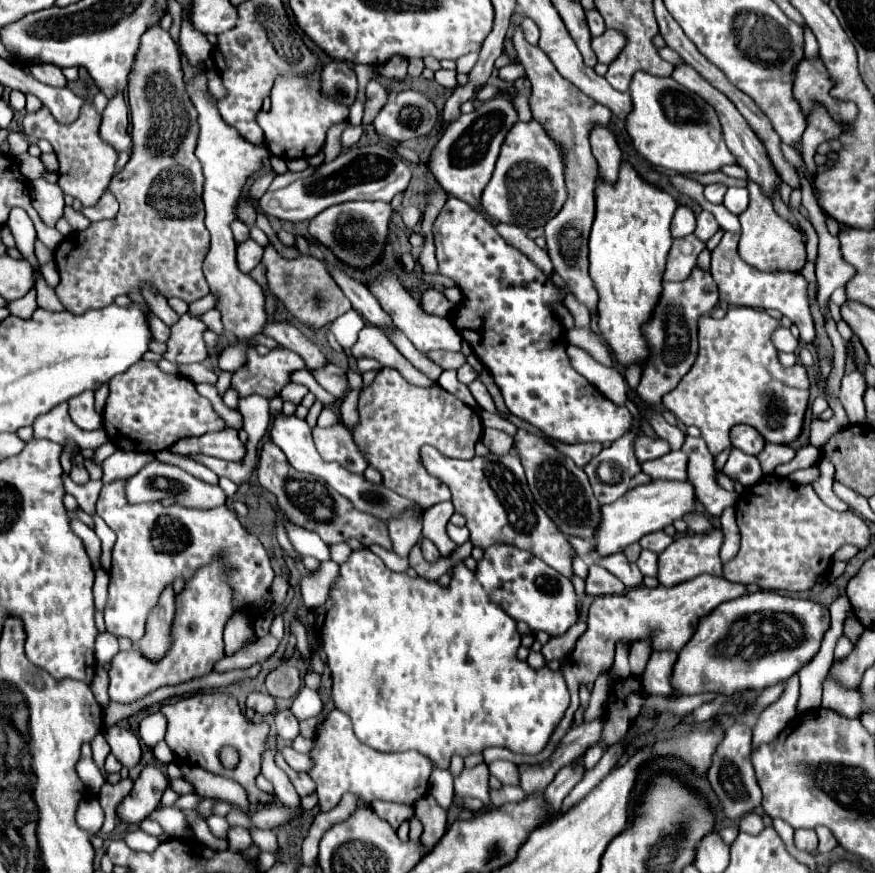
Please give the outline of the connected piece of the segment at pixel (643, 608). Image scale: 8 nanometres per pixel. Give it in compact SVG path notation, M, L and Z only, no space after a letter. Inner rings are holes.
M697 575L695 579L677 583L673 587L663 587L663 585L655 587L655 589L639 587L639 589L633 589L633 591L623 593L623 595L597 597L589 607L587 631L577 639L573 651L567 655L567 659L561 665L561 673L563 673L567 689L571 693L571 705L565 711L565 717L559 723L559 729L555 729L555 737L551 737L551 741L547 743L547 749L543 749L543 753L539 753L539 755L515 755L503 747L485 749L483 751L485 765L489 765L495 759L505 759L505 761L511 761L515 765L523 765L523 763L537 765L537 763L547 761L547 757L553 755L553 751L557 749L557 745L561 743L561 739L567 735L567 731L573 725L573 715L577 711L579 687L591 685L601 673L607 673L611 669L617 643L627 643L631 647L635 641L649 641L651 651L677 653L691 639L691 633L695 631L695 621L699 621L699 617L707 615L709 609L715 609L715 605L719 605L723 601L731 601L731 599L741 597L741 595L745 595L743 583L731 583L725 577Z

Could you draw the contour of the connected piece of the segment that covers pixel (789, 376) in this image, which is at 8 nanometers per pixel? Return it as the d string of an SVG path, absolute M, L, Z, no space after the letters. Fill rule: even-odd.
M731 307L723 319L703 315L699 319L699 353L691 371L679 381L679 385L663 397L665 409L669 409L683 425L695 425L701 429L709 451L719 455L731 447L729 431L739 423L755 427L765 441L771 443L793 443L803 431L803 417L809 401L809 377L801 363L783 367L777 361L777 349L771 343L773 329L779 327L779 319L769 317L765 311L751 307Z

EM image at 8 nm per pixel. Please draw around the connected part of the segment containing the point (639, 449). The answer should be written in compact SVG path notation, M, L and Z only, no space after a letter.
M637 435L633 441L633 451L635 451L637 461L643 463L649 459L657 459L657 457L669 453L671 449L669 449L667 441L663 441L663 439L651 439L647 435Z

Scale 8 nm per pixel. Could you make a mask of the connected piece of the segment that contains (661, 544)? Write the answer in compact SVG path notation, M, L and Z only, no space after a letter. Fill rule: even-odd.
M655 531L651 535L645 535L639 543L643 549L649 549L649 551L655 551L655 553L663 553L663 549L667 549L667 545L671 545L673 537L665 535L663 531Z

